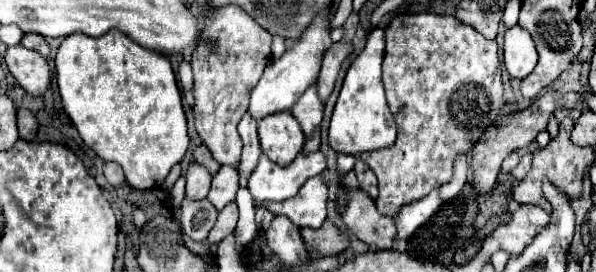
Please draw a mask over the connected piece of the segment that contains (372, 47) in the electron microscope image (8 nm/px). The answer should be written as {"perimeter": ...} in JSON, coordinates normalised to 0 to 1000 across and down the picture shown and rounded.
{"perimeter":[[[631,103],[617,132],[611,184],[591,221],[581,287],[574,301],[570,353],[560,390],[550,515],[567,566],[601,574],[617,551],[651,544],[664,515],[664,463],[651,404],[644,309],[641,309],[641,213],[644,213],[644,110]]]}

